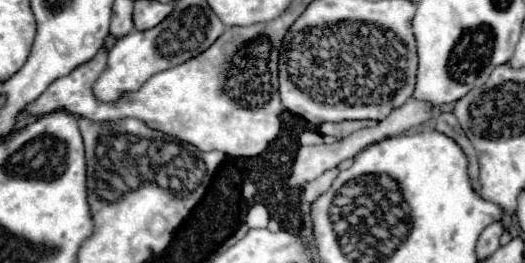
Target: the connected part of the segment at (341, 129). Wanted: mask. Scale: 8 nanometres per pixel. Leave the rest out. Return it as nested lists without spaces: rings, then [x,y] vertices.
[[[341,121],[341,123],[323,123],[319,131],[323,135],[333,135],[337,139],[343,139],[361,127],[373,127],[373,125],[375,121]]]

